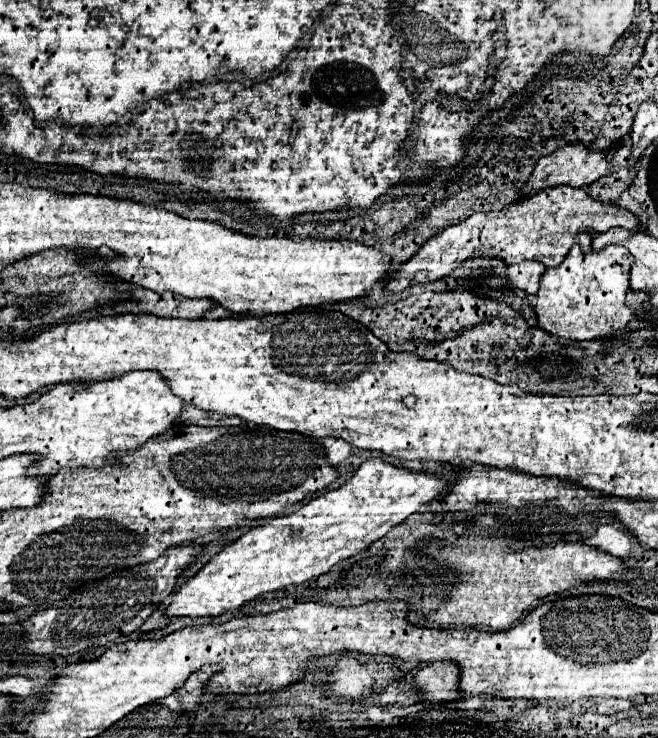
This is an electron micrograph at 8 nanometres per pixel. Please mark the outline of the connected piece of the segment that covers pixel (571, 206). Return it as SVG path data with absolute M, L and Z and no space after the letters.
M572 186L544 188L538 194L508 204L498 212L496 210L476 212L464 222L448 226L442 234L432 236L412 256L412 260L400 266L394 278L388 280L386 288L394 292L402 292L412 282L438 280L442 276L448 276L454 268L458 268L462 260L474 256L502 258L508 264L516 264L522 260L538 260L544 266L552 268L566 258L568 250L574 244L580 244L584 252L592 252L592 234L606 232L614 226L622 226L632 232L642 230L642 222L636 214L616 204L598 202L592 196L588 196L582 188L572 188Z

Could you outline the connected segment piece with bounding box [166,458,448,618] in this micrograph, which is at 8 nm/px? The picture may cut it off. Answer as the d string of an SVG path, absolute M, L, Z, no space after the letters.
M370 458L362 462L362 466L352 476L352 480L348 480L344 486L320 494L318 498L310 500L290 516L272 518L262 526L250 528L244 536L226 544L222 552L218 552L196 576L192 576L178 592L172 594L172 602L166 608L166 616L192 616L192 618L220 616L222 612L234 610L264 592L274 592L290 584L302 584L310 578L316 578L328 572L336 562L366 550L374 540L388 534L392 526L404 522L412 512L420 510L420 506L432 502L446 490L448 490L448 480L444 480L438 474L408 470L384 462L382 458Z

